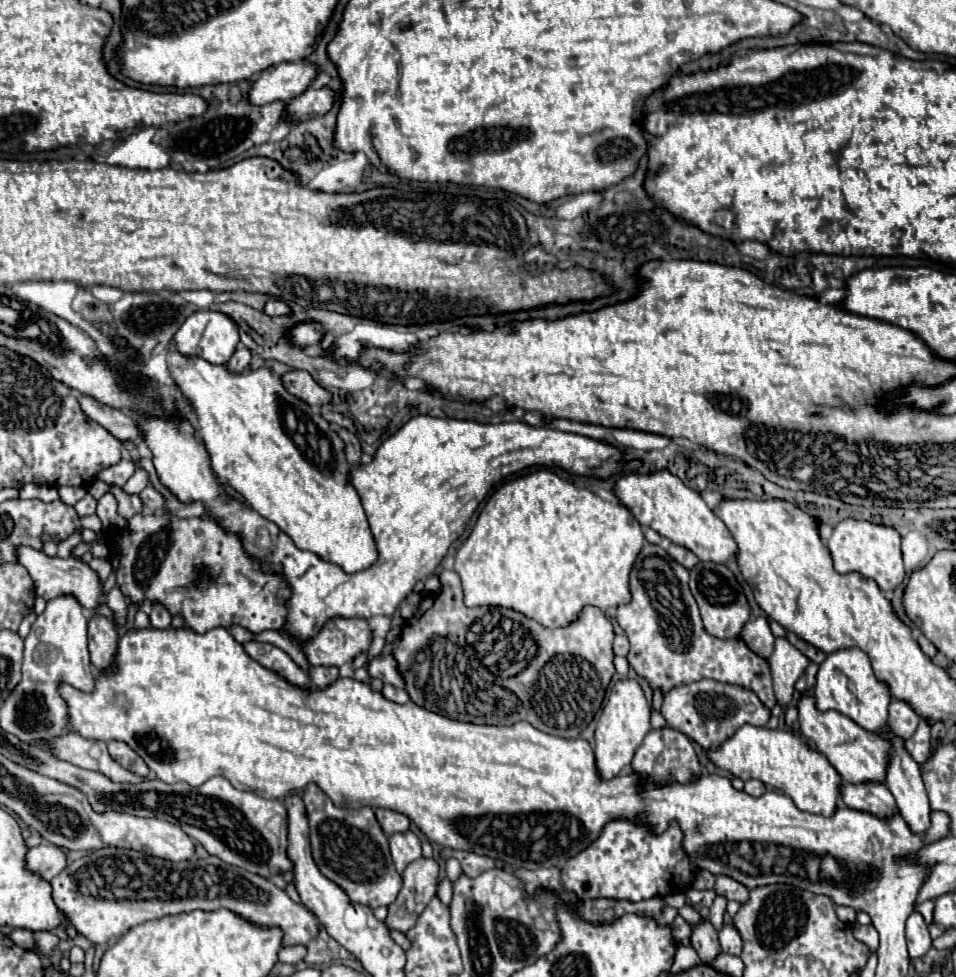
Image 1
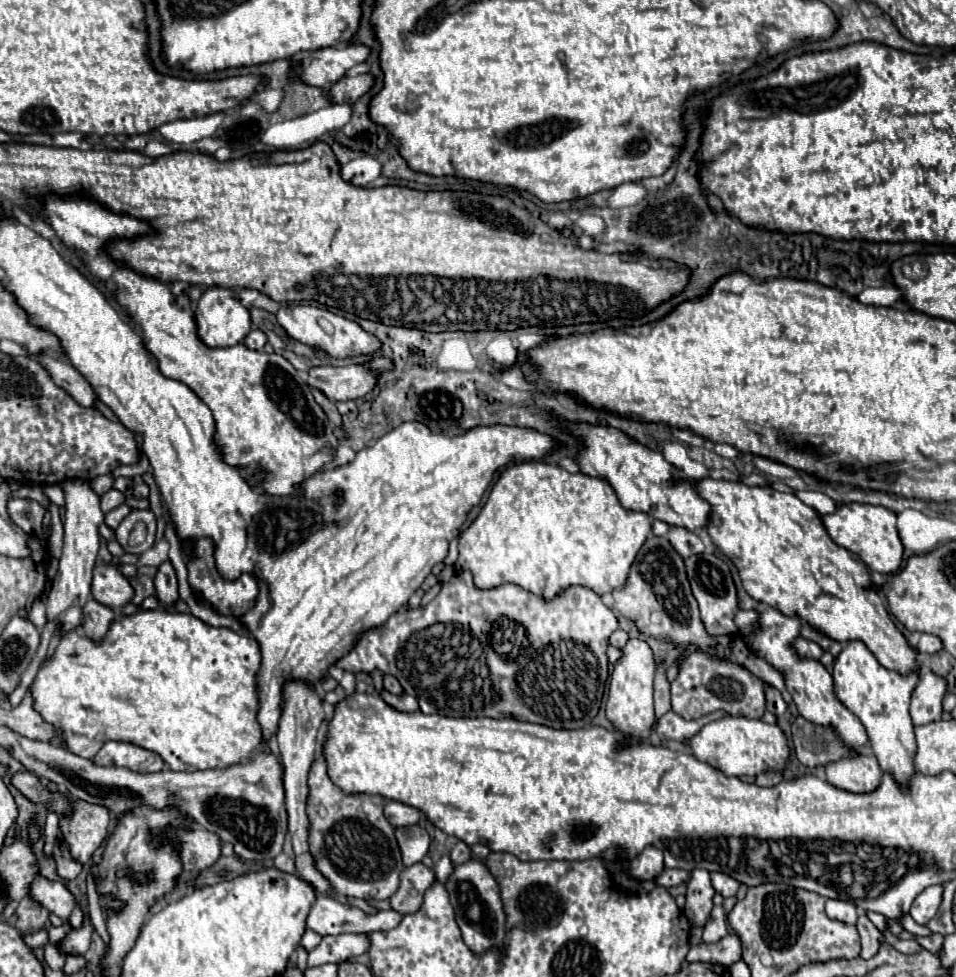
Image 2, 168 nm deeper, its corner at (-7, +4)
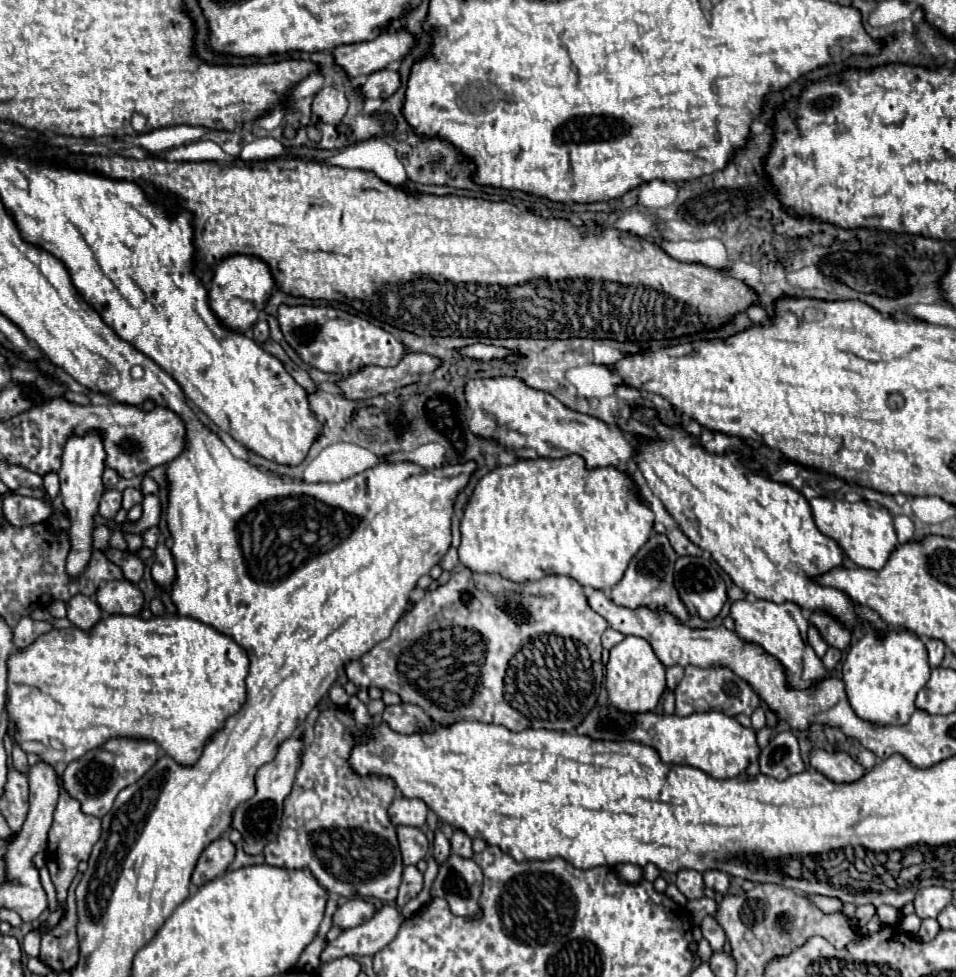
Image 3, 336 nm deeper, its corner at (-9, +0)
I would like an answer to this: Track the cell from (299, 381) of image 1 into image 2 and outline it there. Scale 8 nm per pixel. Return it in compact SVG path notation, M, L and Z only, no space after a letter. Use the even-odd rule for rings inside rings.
M373 357L367 363L345 367L313 367L307 383L323 391L331 401L351 401L373 391L379 375L391 369L393 361L389 357Z

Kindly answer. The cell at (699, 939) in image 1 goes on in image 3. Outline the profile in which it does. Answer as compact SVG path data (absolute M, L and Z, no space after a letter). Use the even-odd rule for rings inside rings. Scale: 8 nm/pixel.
M683 869L677 873L677 881L675 885L679 887L679 891L685 897L693 897L693 899L701 899L705 883L703 883L703 875L699 871L691 871L691 869Z

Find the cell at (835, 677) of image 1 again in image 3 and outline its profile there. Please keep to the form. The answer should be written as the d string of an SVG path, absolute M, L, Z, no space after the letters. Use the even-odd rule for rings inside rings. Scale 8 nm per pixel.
M867 631L843 661L843 683L847 699L859 719L875 727L895 727L909 723L915 711L915 697L927 683L931 667L925 645L909 631Z

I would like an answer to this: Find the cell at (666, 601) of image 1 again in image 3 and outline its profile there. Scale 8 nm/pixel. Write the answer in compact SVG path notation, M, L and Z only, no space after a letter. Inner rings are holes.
M653 533L649 537L649 541L639 549L639 553L631 559L623 579L609 591L609 599L615 605L627 607L627 609L639 609L639 607L647 607L647 609L663 609L669 615L673 615L679 623L687 623L691 619L685 603L679 597L679 591L675 587L675 561L677 561L677 553L673 551L667 535L659 535Z

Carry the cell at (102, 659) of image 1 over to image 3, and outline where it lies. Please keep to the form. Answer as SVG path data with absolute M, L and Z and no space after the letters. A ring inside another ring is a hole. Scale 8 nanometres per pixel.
M75 595L67 603L67 619L75 627L79 627L83 631L89 631L89 629L93 629L99 623L101 609L99 609L99 605L91 597Z

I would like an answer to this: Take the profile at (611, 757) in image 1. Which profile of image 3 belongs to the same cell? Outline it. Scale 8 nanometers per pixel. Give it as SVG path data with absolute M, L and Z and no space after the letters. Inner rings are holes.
M629 635L611 649L611 659L605 669L605 687L615 709L629 713L649 713L655 711L657 701L665 691L665 667L659 663L645 639Z

